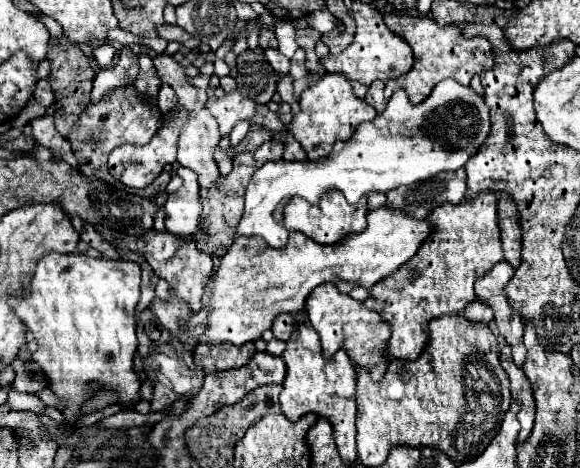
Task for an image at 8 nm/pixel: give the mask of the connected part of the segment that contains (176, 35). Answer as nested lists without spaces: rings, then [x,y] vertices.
[[[165,25],[165,27],[161,27],[161,29],[157,29],[159,31],[159,37],[163,37],[163,39],[167,39],[167,41],[179,41],[179,43],[183,43],[183,41],[189,41],[191,39],[191,35],[189,33],[185,33],[181,27],[177,27],[177,25]]]

